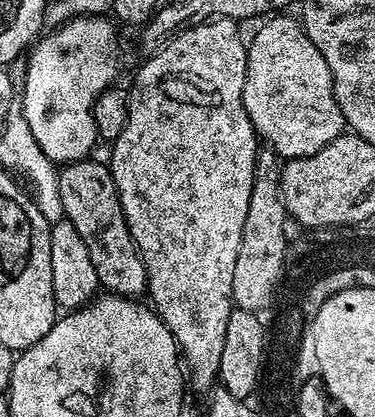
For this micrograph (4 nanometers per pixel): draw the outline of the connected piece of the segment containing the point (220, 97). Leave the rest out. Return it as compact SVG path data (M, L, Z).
M212 18L188 30L182 30L172 42L165 44L156 54L146 59L147 63L135 74L135 83L129 86L127 100L127 119L121 136L110 143L111 162L109 169L117 184L121 208L129 224L129 232L139 249L141 260L147 273L147 294L150 305L169 328L179 346L182 361L185 363L185 374L189 386L195 390L210 391L219 382L221 352L225 349L225 328L233 309L233 264L237 264L237 252L241 252L241 232L245 232L245 216L249 213L249 196L253 192L255 179L255 161L261 149L253 124L245 112L243 93L245 92L245 72L247 71L247 42L245 34L239 31L240 23L233 18Z

